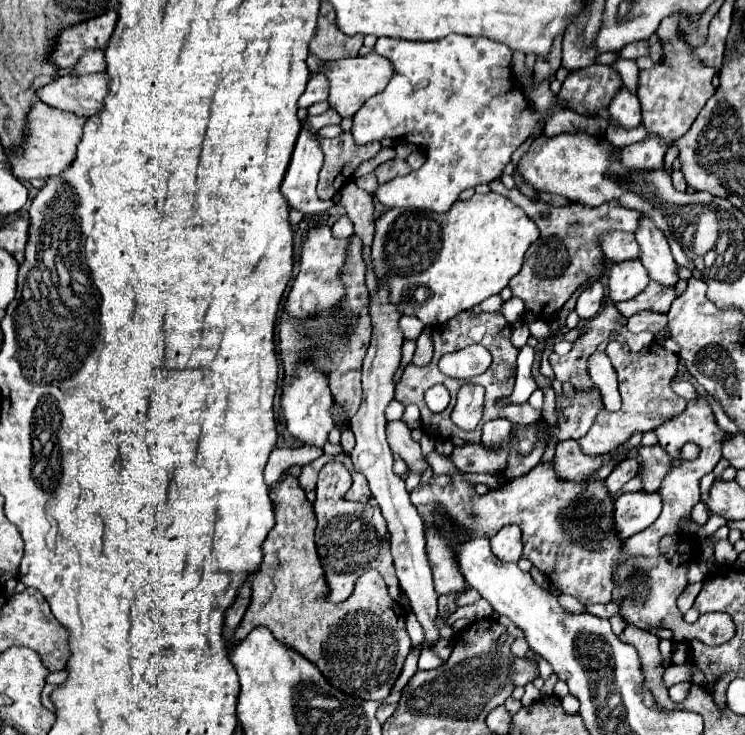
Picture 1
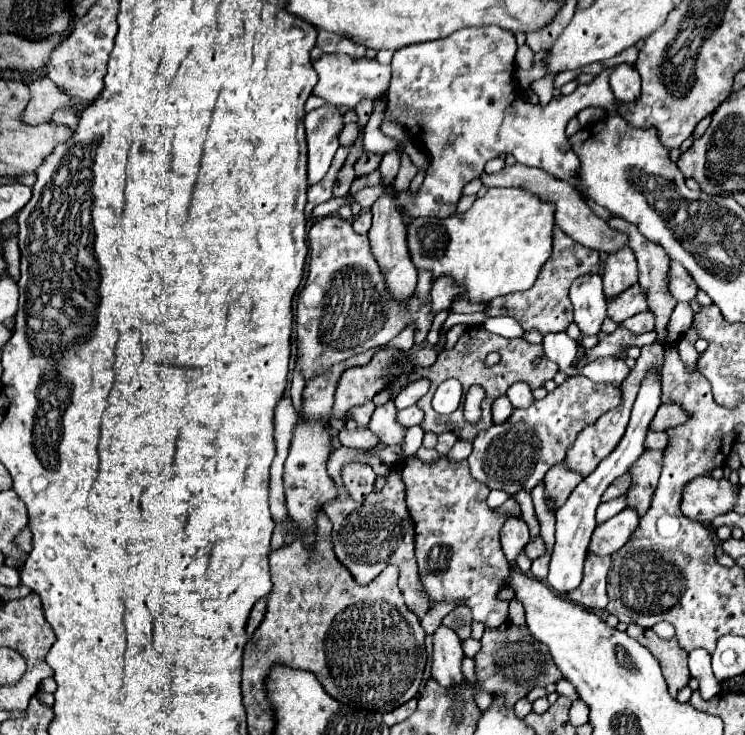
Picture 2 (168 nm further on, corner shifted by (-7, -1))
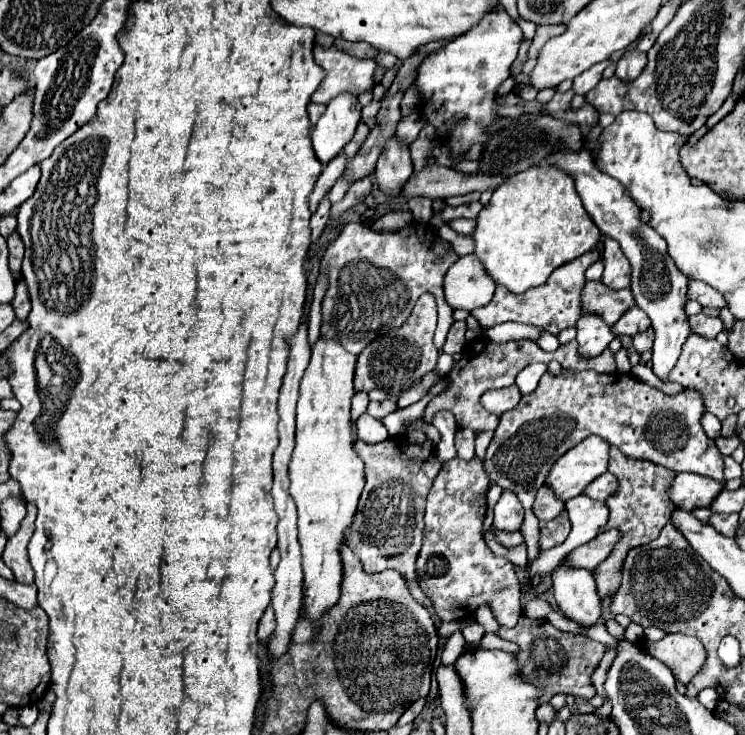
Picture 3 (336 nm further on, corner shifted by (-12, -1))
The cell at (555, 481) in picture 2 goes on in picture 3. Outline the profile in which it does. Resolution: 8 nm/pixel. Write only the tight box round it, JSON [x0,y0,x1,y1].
[532,485,566,521]

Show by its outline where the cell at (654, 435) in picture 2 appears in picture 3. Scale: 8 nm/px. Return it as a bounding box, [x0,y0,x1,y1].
[484,371,724,513]

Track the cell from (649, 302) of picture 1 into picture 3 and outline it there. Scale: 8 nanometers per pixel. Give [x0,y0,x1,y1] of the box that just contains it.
[582,281,636,325]

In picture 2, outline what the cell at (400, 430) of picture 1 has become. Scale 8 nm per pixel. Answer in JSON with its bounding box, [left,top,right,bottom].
[369,399,405,445]

